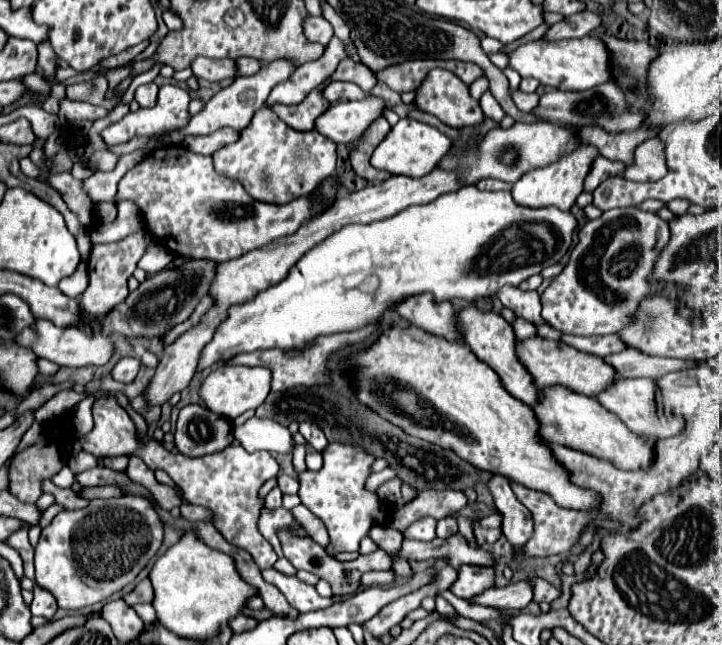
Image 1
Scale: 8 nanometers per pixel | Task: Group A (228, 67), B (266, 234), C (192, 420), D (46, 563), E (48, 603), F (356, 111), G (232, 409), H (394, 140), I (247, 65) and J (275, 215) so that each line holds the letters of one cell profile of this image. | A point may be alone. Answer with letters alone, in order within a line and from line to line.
A
B J
C
D
E
F
G
H
I

